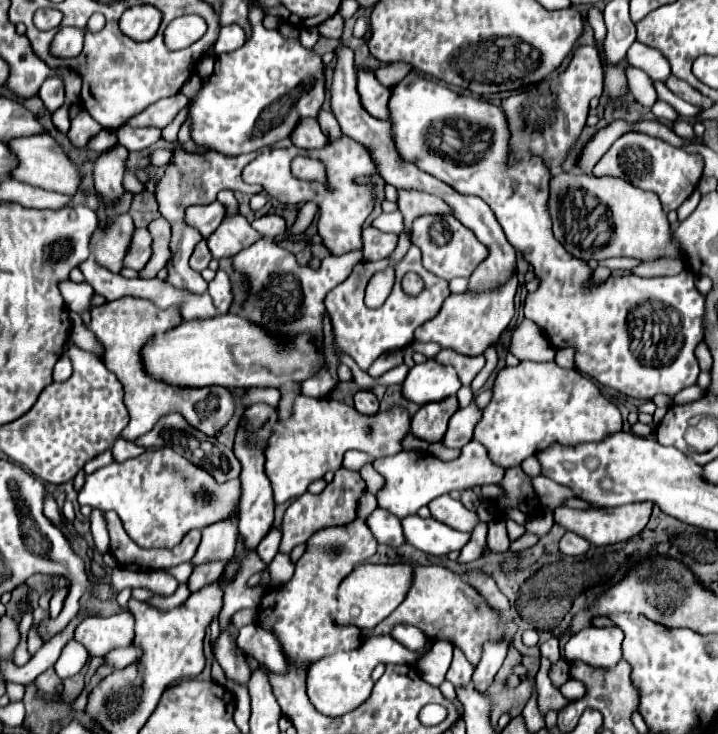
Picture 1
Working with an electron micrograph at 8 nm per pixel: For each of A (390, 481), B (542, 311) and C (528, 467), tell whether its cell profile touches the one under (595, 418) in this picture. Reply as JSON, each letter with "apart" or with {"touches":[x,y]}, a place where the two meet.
{"A":{"touches":[487,454]},"B":{"touches":[588,376]},"C":{"touches":[526,458]}}

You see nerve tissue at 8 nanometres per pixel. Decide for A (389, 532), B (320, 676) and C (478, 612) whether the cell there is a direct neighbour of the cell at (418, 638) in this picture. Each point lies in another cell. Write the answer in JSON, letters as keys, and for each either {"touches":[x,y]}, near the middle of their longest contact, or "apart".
{"A":"apart","B":{"touches":[401,643]},"C":{"touches":[414,625]}}

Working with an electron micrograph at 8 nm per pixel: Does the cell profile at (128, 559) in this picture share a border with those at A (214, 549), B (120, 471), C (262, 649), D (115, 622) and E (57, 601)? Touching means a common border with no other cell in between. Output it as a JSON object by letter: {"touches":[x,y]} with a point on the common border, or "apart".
{"A":{"touches":[197,546]},"B":{"touches":[137,543]},"C":"apart","D":"apart","E":"apart"}

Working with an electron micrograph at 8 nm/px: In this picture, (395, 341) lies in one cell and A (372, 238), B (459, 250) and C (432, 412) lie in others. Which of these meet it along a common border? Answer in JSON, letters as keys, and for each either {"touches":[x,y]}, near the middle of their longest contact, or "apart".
{"A":{"touches":[375,260]},"B":{"touches":[425,267]},"C":"apart"}

